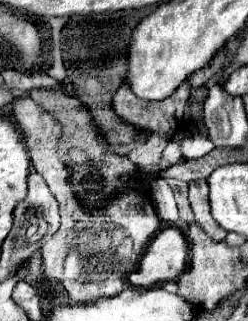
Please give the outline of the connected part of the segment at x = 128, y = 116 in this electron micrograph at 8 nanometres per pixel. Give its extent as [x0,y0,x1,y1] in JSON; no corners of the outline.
[112,81,190,137]

